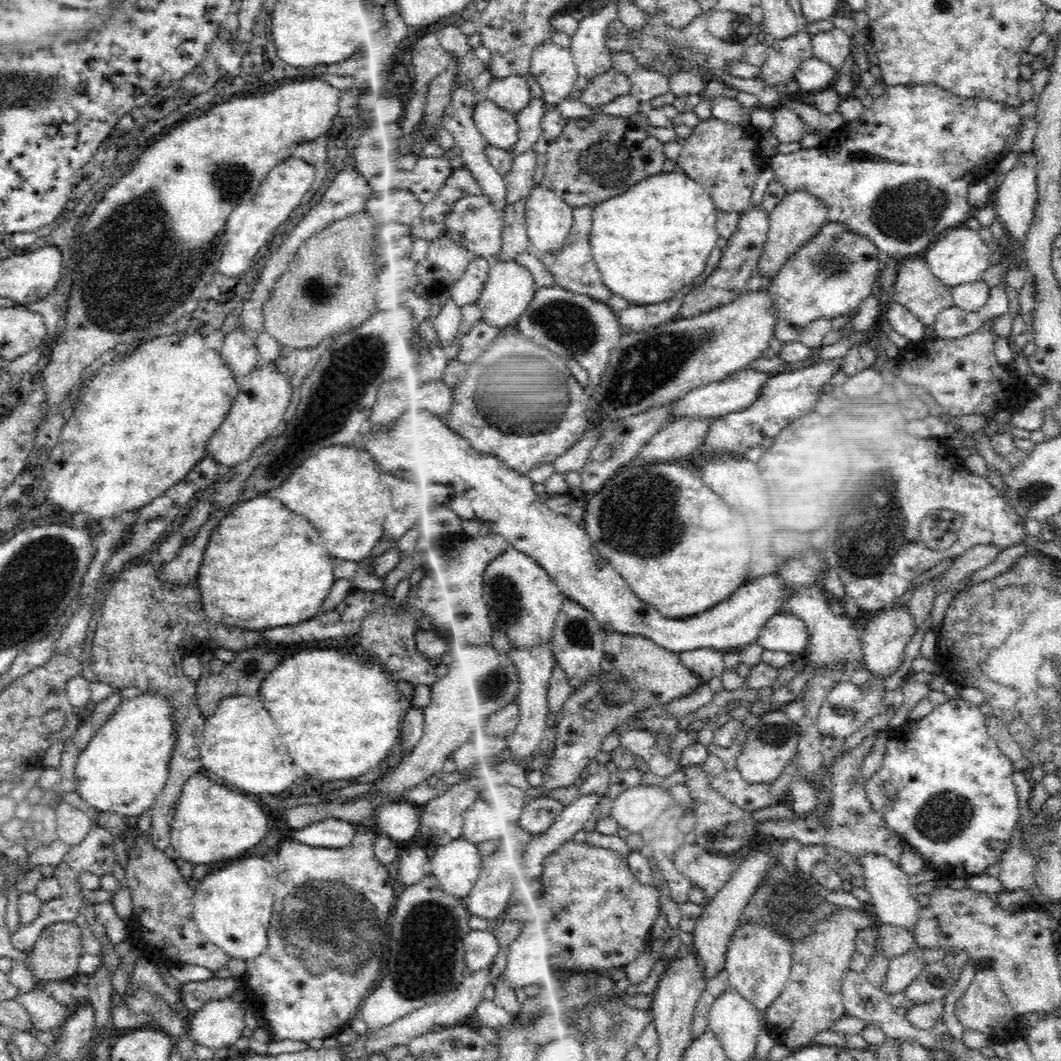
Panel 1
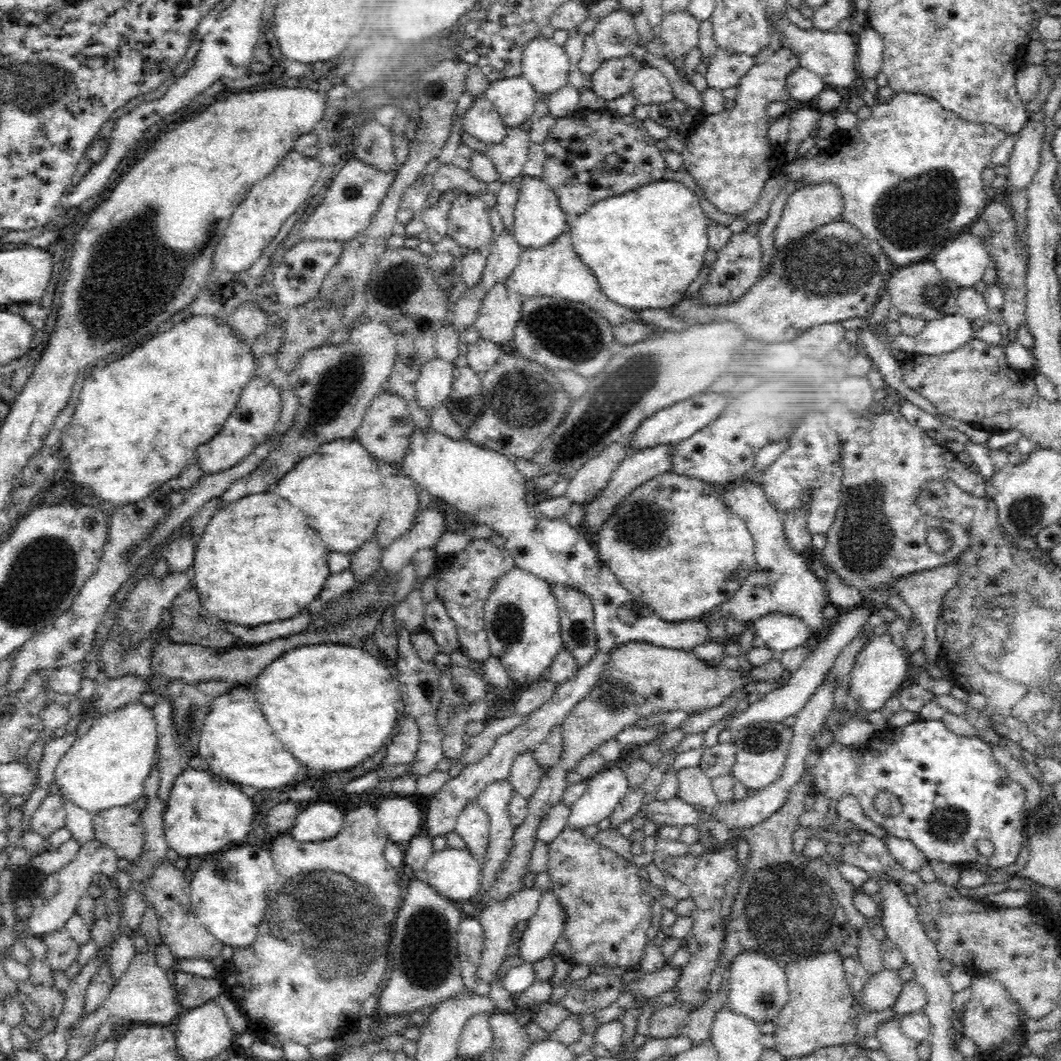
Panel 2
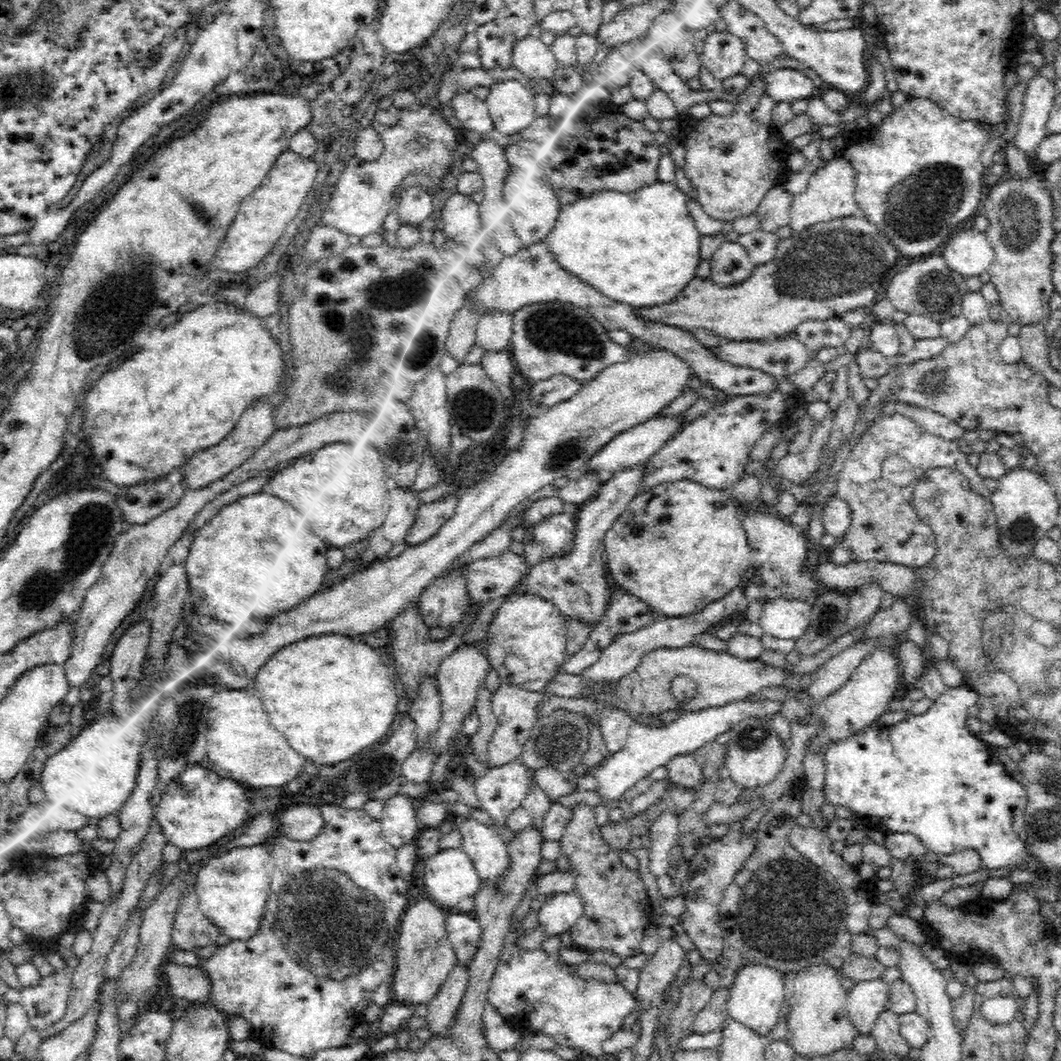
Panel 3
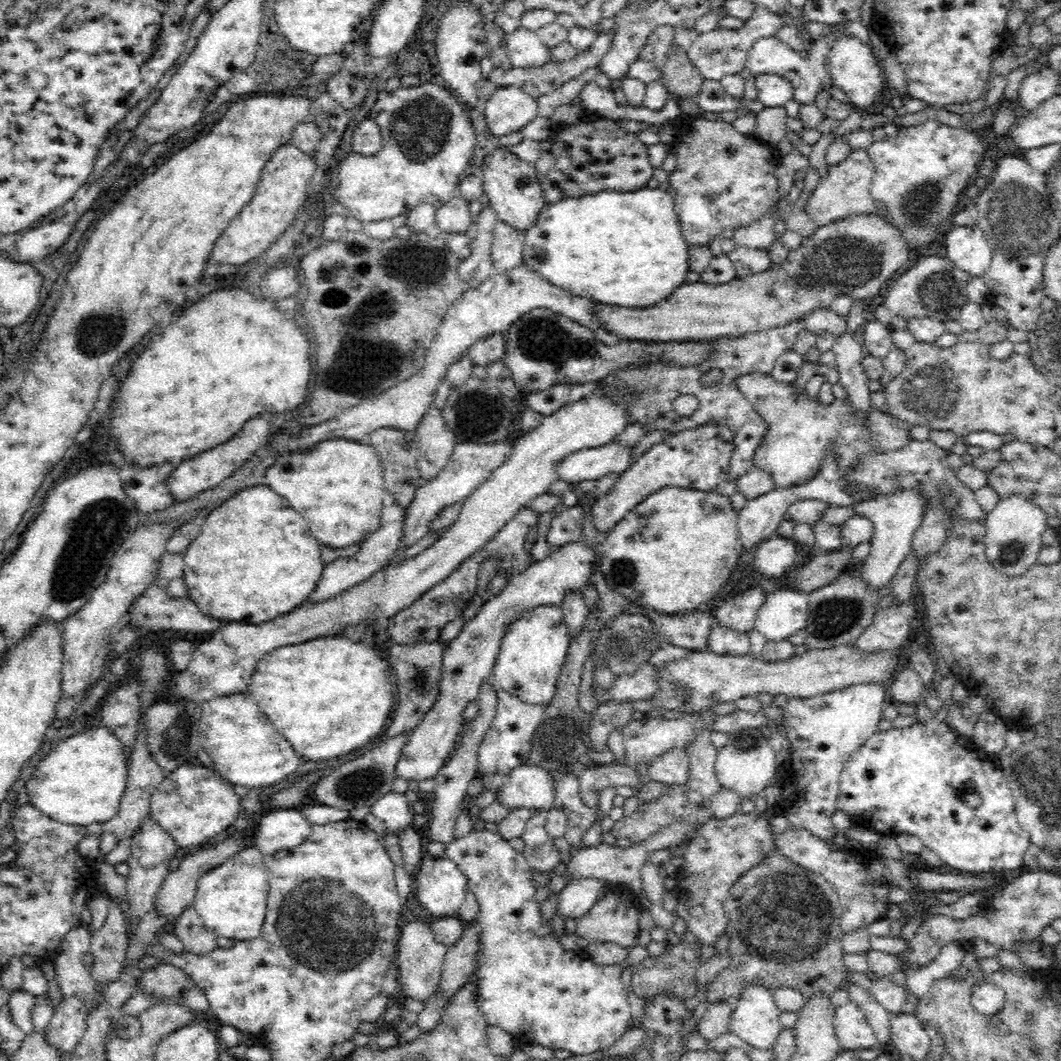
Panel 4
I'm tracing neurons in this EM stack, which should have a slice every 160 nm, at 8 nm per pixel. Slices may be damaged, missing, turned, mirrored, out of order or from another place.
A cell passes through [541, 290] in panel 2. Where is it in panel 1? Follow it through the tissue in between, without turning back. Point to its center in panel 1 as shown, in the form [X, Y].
[576, 270]

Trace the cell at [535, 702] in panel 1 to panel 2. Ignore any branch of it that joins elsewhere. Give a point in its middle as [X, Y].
[525, 777]

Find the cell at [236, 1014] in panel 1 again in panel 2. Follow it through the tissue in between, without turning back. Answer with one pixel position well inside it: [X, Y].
[201, 1034]

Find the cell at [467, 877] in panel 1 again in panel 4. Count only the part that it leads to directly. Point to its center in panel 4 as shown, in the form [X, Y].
[441, 886]

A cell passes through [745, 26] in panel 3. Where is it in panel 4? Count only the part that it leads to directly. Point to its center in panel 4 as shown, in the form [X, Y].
[769, 56]

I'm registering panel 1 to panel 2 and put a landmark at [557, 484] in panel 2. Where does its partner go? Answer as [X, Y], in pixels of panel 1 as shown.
[556, 480]

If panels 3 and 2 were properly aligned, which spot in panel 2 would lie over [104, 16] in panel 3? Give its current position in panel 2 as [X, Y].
[106, 13]

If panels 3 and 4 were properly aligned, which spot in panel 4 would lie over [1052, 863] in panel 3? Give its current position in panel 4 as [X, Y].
[1050, 866]

